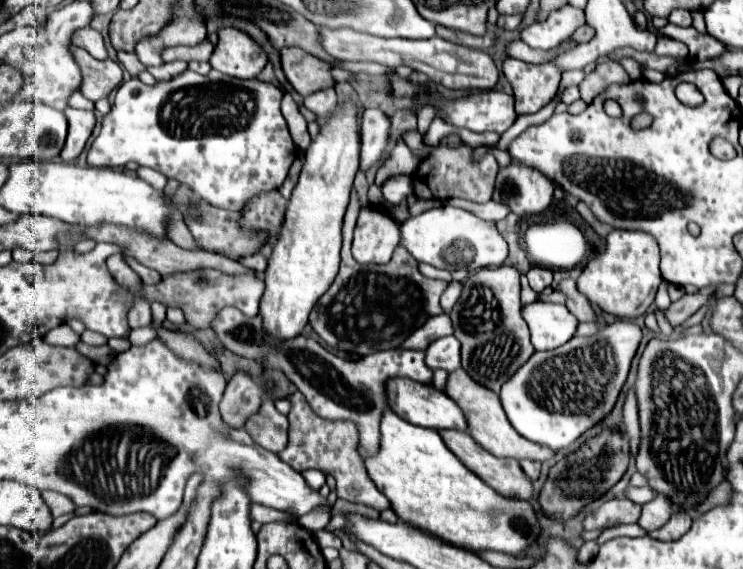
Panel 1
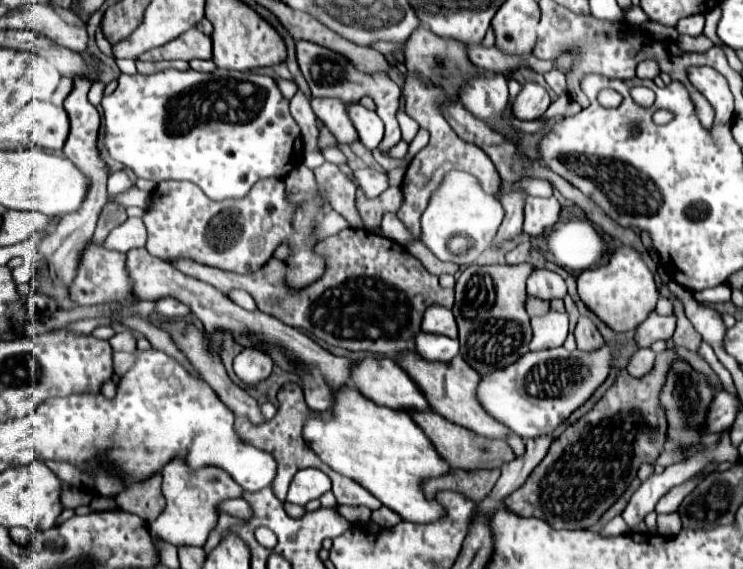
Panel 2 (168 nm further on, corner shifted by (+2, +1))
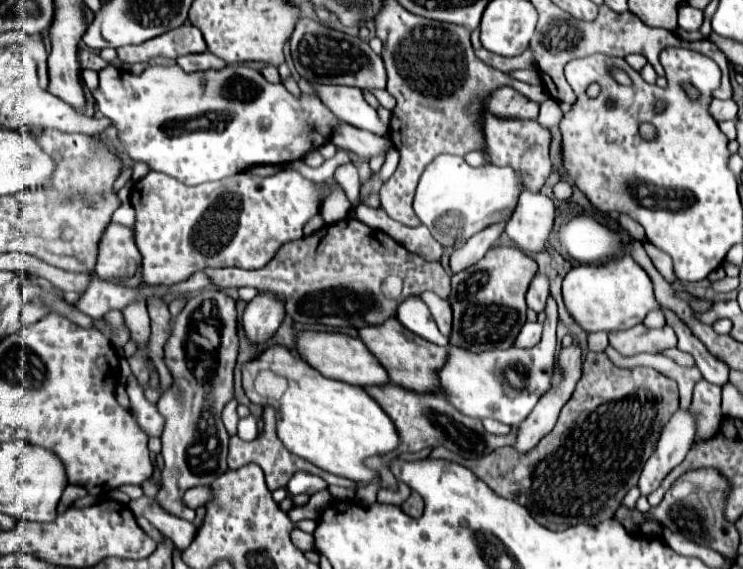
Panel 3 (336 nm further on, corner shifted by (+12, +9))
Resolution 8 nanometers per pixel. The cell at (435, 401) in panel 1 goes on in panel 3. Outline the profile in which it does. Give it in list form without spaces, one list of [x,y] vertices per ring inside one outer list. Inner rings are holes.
[[[300,331],[296,335],[296,351],[308,365],[312,365],[316,371],[320,371],[324,377],[330,377],[330,379],[346,381],[358,387],[384,385],[390,381],[386,375],[386,369],[380,363],[376,363],[376,357],[364,347],[364,343],[346,333]]]

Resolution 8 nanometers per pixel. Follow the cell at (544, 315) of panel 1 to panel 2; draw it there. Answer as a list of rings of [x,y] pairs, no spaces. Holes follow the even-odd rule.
[[[550,309],[542,317],[532,317],[530,323],[532,323],[532,331],[534,331],[534,337],[530,341],[530,351],[560,347],[568,335],[566,311],[560,313],[560,311]]]

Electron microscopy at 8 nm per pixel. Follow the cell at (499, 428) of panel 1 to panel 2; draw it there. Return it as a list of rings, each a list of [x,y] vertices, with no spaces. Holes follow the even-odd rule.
[[[404,353],[398,363],[420,385],[430,407],[436,413],[440,413],[442,417],[446,417],[448,421],[462,425],[462,427],[466,427],[466,429],[470,429],[482,437],[488,437],[488,439],[506,439],[510,435],[508,427],[498,423],[492,415],[486,413],[486,409],[482,409],[482,405],[478,401],[480,375],[474,373],[474,369],[470,365],[466,365],[466,361],[462,361],[460,355],[454,357],[454,361],[442,365],[442,363],[422,361],[422,357],[418,357],[418,353]]]

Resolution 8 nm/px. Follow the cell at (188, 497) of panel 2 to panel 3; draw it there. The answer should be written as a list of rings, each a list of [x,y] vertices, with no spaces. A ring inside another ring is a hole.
[[[208,287],[198,291],[194,297],[188,299],[186,307],[174,317],[172,333],[164,345],[164,363],[172,375],[172,385],[166,389],[158,401],[158,411],[164,417],[164,431],[162,431],[162,489],[158,491],[156,499],[160,505],[182,519],[192,521],[196,517],[196,510],[182,503],[182,493],[188,487],[196,485],[210,485],[220,473],[228,469],[226,455],[228,455],[228,433],[222,423],[222,409],[228,401],[234,399],[234,365],[238,357],[238,321],[236,321],[236,301],[220,289]]]

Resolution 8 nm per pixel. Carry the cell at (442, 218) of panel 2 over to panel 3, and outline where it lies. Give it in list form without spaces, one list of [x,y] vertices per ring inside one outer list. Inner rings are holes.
[[[440,155],[420,177],[414,197],[414,211],[436,241],[440,241],[444,247],[454,247],[458,241],[466,241],[494,223],[508,221],[522,191],[522,175],[512,167],[470,167],[464,157]]]

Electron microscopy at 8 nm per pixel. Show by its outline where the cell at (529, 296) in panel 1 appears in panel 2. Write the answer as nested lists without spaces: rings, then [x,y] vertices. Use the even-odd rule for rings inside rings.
[[[528,296],[525,306],[530,317],[541,316],[549,311],[550,302]]]

